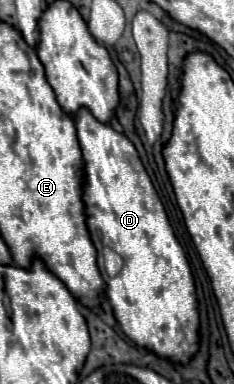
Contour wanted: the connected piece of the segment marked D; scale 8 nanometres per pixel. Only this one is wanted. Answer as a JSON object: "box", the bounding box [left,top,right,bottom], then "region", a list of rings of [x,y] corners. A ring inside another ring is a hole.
{"box":[74,108,198,362],"region":[[[80,108],[74,114],[76,134],[82,150],[82,202],[90,238],[98,252],[98,266],[102,266],[102,248],[108,246],[118,252],[124,260],[124,266],[116,278],[104,276],[106,282],[106,296],[112,304],[114,316],[122,328],[122,332],[132,338],[136,344],[156,352],[158,356],[166,356],[174,362],[188,362],[190,356],[198,350],[198,310],[196,310],[196,292],[194,292],[194,278],[184,256],[182,246],[178,244],[168,216],[156,190],[140,162],[140,156],[134,144],[122,134],[116,132],[110,124],[104,124],[94,118],[88,108]]]}

